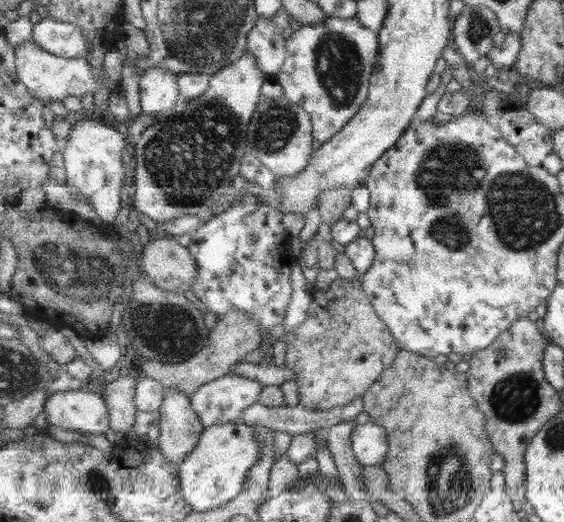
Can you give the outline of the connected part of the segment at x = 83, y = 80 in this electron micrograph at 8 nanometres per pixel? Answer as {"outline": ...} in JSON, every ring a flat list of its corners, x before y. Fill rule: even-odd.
{"outline":[[34,39,26,41,21,47,16,48,16,65,18,78,31,90,33,95,50,102,50,100,63,101,65,97,95,94,99,89,106,89,107,82,105,72,102,71,102,78,95,79,93,67,89,64,89,58,59,57,58,54,49,53,43,49]]}

